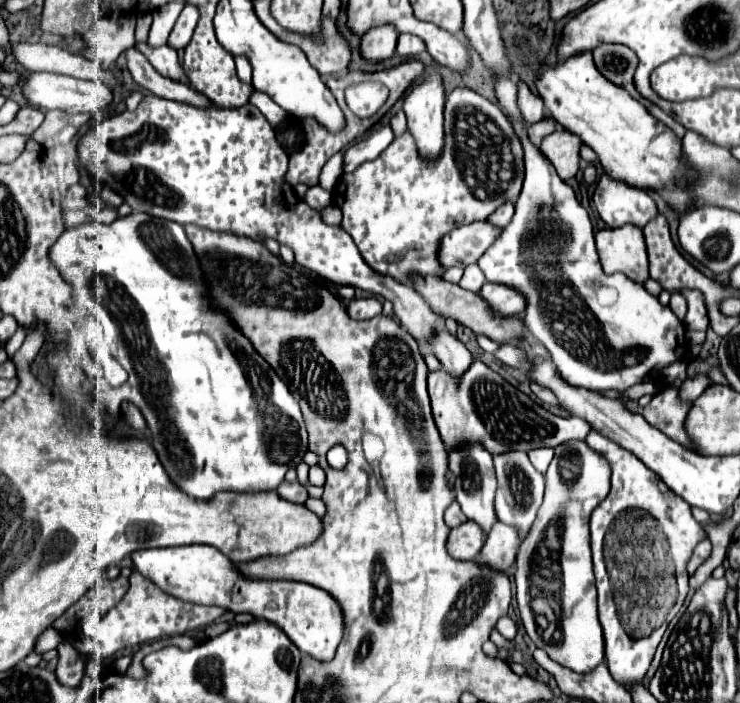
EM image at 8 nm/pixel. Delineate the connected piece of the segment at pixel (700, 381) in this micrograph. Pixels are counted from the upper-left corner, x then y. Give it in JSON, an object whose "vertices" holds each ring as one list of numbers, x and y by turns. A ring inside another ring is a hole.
{"vertices":[[698,373,694,377,688,377,680,387,680,399,682,401,694,401,710,387,710,377,706,373]]}

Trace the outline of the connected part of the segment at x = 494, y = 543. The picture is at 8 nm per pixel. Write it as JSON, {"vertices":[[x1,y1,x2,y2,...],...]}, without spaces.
{"vertices":[[496,523,494,529,486,537,486,545,480,551,478,563,490,563,492,567,498,567,502,571,510,569,518,551,522,539,518,539,518,529,512,525]]}

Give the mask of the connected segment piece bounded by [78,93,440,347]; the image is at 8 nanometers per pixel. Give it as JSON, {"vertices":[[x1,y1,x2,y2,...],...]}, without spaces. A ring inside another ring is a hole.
{"vertices":[[152,93,146,95,146,99,136,107,136,111,124,111,120,115,114,115,110,119,104,119,100,121,94,129,90,129,84,137,80,137,78,141,78,159,80,163,84,165,84,169,92,175,92,179,100,181,104,187,108,185,112,191,116,191,118,195,124,197,124,203,128,203,132,207,132,211,142,211,142,213,150,213,152,217,162,217,162,219,168,219,168,221,176,221,180,225,186,225,186,223,194,223,194,225,200,225,200,227,208,227,212,231,230,231,230,233,236,233,236,235,246,235,246,237,252,237,256,241,262,241,264,237,272,237,276,239,278,243,284,243,288,247,294,249,294,255,296,255,296,263,332,283,340,283,340,285,352,285,352,287,358,287,358,289,364,289,364,291,372,291,372,293,378,293,382,295,384,299,392,301,394,303,394,313,396,317,400,319,400,325,422,345,422,347,430,347,430,337,436,335,436,323,440,323,440,317,430,309,430,305,426,305,426,301,410,287,410,285,402,285,398,281,392,281,390,277,382,277,378,273,374,273,372,269,368,269,368,265,362,261,362,255,358,253,358,247,354,245,352,237,340,229,340,227,334,227,334,225,326,225,322,219,320,219,320,213,310,209,302,199,294,197,294,189,290,189,290,185,284,183,284,175,286,175,286,169,288,169,288,153,282,149,282,145,278,145,278,137,274,137,274,131,270,127,270,123,266,121,266,117,262,117,262,113,258,113,258,109,254,109,254,105,244,105,242,109,220,109,220,107,194,107,194,105,188,105,188,103,178,103,178,101,170,101,170,99,160,99,160,97,154,97]]}

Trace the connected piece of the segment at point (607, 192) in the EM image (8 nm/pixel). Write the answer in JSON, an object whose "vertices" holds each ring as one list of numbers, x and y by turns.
{"vertices":[[604,171,600,175,600,181,596,183,594,205,600,219,608,227,620,227,624,223,644,227,658,213,656,203,646,189,616,181]]}

